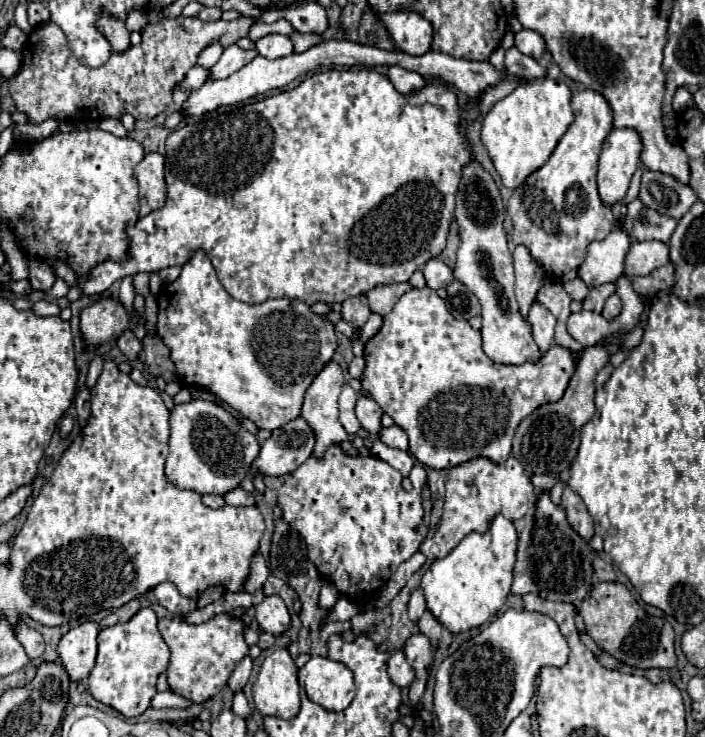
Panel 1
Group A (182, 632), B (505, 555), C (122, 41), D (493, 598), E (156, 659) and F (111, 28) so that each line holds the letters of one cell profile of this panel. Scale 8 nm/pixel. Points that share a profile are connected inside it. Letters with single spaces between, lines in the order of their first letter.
A
B D
C F
E

